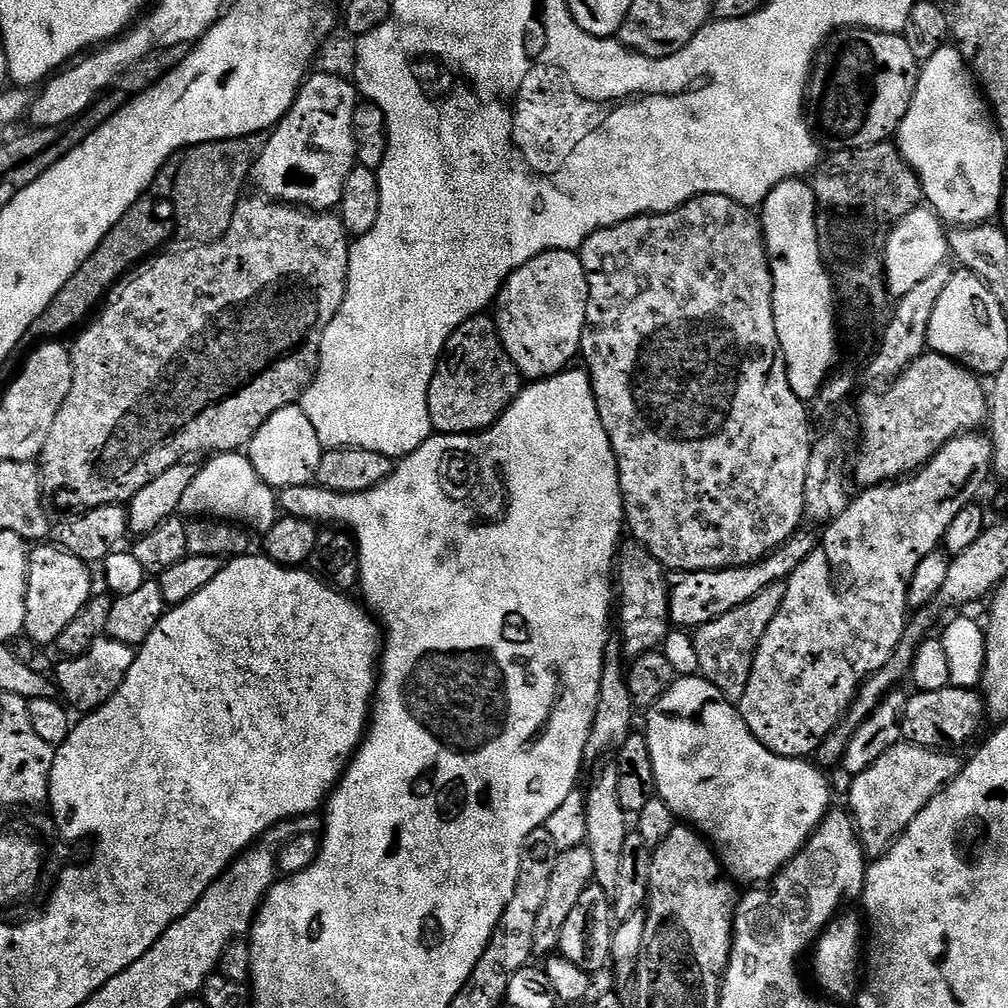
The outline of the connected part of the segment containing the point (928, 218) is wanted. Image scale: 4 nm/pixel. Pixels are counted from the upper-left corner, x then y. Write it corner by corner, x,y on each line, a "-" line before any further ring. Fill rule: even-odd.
921,206
914,209
902,222
894,226
884,251
884,278
889,293
893,297
905,296
912,287
918,286
922,278
934,274
940,264
949,259
948,232
939,216
931,207

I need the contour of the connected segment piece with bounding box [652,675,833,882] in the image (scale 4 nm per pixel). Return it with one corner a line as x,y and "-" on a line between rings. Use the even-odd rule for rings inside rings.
682,676
674,681
670,690
662,694
654,709
656,715
656,740
654,736
654,747
652,750
652,761
656,767
656,796
670,806
672,813
681,821
687,822
691,827
699,830
710,841
725,873
733,881
756,880
752,882
767,882
802,850
802,846
812,837
816,827
824,820
824,815
830,811
833,803
832,792
828,789
828,780
823,771
815,763
804,758
793,758
790,756
776,756
746,726
744,719
740,717
739,707
733,701
726,699
710,681
703,676

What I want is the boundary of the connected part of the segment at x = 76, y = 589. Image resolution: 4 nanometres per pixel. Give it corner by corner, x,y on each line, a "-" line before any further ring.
52,542
33,547
28,553
26,622
23,635
41,646
55,645
58,634
74,619
94,595
93,569
83,560

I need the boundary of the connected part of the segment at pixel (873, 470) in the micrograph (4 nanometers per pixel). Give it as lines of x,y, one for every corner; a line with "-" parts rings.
931,350
925,351
923,356
919,356
914,363
909,364
895,380
887,385
885,392
868,392
860,400
860,461
854,464
854,480
860,483
861,489
874,488
877,484
886,484
895,482
901,478
907,478
918,469
930,462
934,454
938,454
956,436
975,433
977,430
985,427
988,419
988,394
985,385
980,385
981,377
977,373
967,369
963,364
957,364
949,356
939,356
937,352

